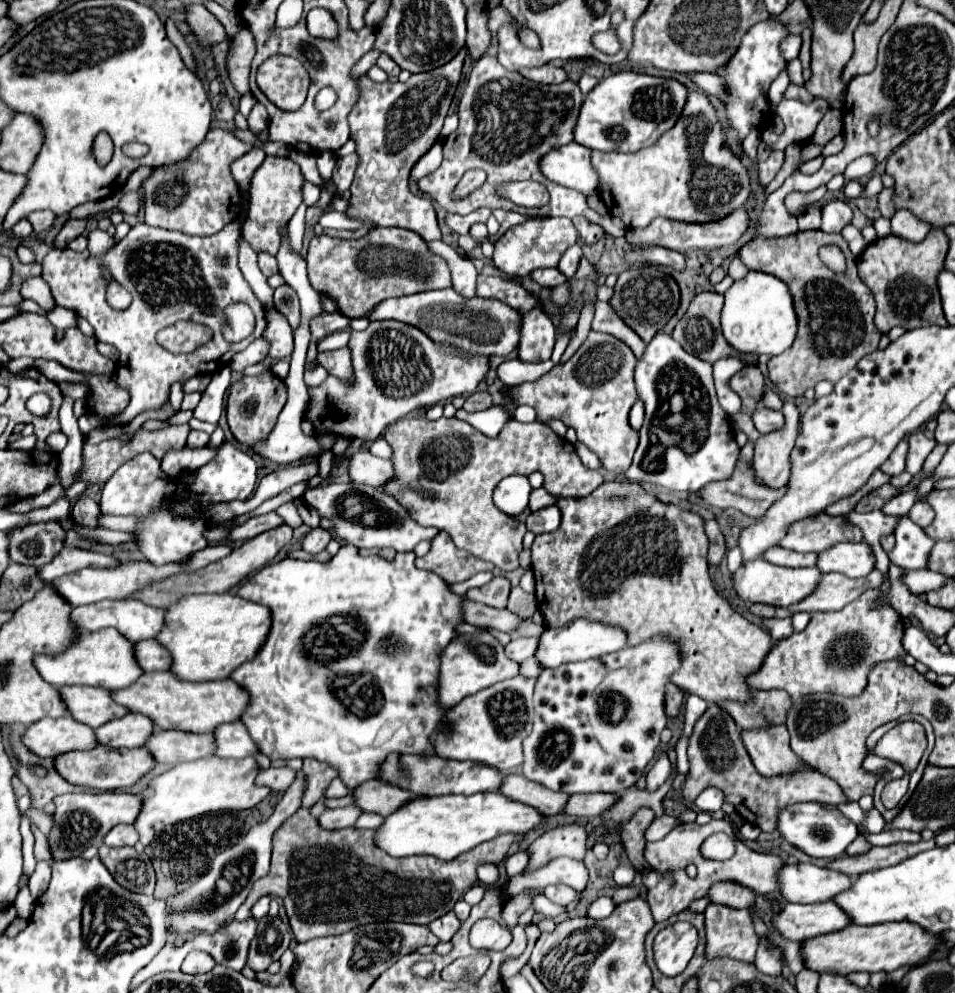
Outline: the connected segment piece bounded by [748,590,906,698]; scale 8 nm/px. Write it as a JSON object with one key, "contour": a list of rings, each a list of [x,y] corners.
{"contour":[[[868,590],[838,612],[816,612],[802,632],[778,640],[764,658],[760,672],[748,676],[752,690],[786,690],[792,698],[830,692],[854,698],[864,692],[872,664],[884,660],[904,660],[902,648],[904,620],[888,604],[880,604],[880,590]]]}

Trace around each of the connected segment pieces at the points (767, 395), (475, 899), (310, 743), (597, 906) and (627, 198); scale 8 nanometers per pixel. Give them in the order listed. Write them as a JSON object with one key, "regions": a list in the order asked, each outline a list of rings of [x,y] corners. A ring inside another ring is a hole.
{"regions":[[[[764,390],[762,404],[764,404],[766,408],[772,408],[772,410],[780,410],[780,408],[782,408],[782,400],[780,400],[780,396],[778,396],[776,392],[772,392],[772,390]]],[[[476,884],[476,886],[472,886],[468,892],[466,892],[466,902],[470,904],[470,906],[476,906],[480,900],[482,900],[482,896],[484,896],[484,886],[482,884]]],[[[344,544],[340,552],[328,562],[304,562],[296,558],[284,558],[278,564],[264,566],[260,572],[238,586],[236,594],[240,598],[252,600],[262,606],[266,604],[272,614],[270,632],[256,656],[240,664],[240,668],[236,668],[236,672],[232,672],[230,676],[230,680],[240,684],[250,694],[248,708],[244,710],[240,720],[248,728],[248,734],[252,736],[258,752],[262,752],[270,760],[308,756],[324,760],[340,772],[342,782],[350,790],[360,786],[364,780],[374,778],[380,770],[380,764],[390,752],[434,754],[430,734],[436,730],[440,718],[444,716],[444,710],[436,706],[436,676],[440,664],[438,654],[456,636],[454,626],[462,622],[460,602],[464,600],[464,596],[450,592],[448,582],[444,582],[434,572],[418,570],[414,566],[414,558],[414,552],[396,554],[394,562],[386,562],[380,556],[362,558],[356,546]],[[336,614],[356,616],[366,628],[358,624],[356,618],[350,618],[350,622],[346,622],[348,618],[344,616],[344,622],[330,622],[328,630],[324,630],[322,624],[332,620],[328,616]],[[352,640],[356,640],[354,646],[346,644]],[[338,676],[354,678],[354,698],[350,698],[344,688],[334,688],[334,680]]],[[[602,896],[602,898],[598,898],[598,900],[594,900],[594,902],[590,904],[590,908],[588,908],[588,916],[600,920],[600,918],[610,916],[612,910],[614,910],[614,902],[612,902],[612,898]]],[[[690,92],[688,94],[688,100],[684,104],[684,112],[680,116],[680,120],[676,122],[676,128],[670,128],[668,132],[664,132],[664,136],[660,136],[660,140],[656,140],[656,144],[652,144],[652,148],[642,148],[640,152],[592,152],[592,168],[596,168],[596,174],[598,174],[598,180],[600,180],[600,188],[598,188],[598,194],[600,198],[604,200],[608,212],[616,218],[620,218],[626,228],[646,228],[654,218],[658,216],[664,216],[664,218],[672,218],[672,220],[682,220],[682,222],[712,222],[712,220],[720,220],[724,216],[728,216],[732,210],[740,208],[748,196],[750,196],[750,180],[748,180],[748,172],[746,168],[742,166],[742,162],[726,148],[724,144],[724,130],[720,130],[720,122],[716,118],[716,112],[712,110],[708,98],[702,94],[702,92]],[[690,160],[696,160],[694,166],[690,164]]]]}

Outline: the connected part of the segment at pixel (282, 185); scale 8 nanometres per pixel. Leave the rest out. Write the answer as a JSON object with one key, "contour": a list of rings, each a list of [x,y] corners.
{"contour":[[[266,156],[266,160],[258,166],[250,182],[250,206],[248,216],[242,224],[242,236],[254,248],[256,254],[270,254],[276,256],[280,248],[280,228],[294,216],[298,206],[302,204],[302,186],[304,176],[300,166],[290,158],[282,156]]]}

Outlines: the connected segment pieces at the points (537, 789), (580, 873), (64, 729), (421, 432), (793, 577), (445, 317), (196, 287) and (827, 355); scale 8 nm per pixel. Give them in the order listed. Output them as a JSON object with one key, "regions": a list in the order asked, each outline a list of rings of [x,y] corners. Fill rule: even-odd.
{"regions":[[[[506,774],[502,784],[500,784],[500,794],[504,794],[510,800],[528,804],[536,810],[540,810],[540,814],[544,816],[554,816],[558,812],[562,812],[568,794],[562,792],[552,792],[536,782],[524,780],[522,774]]],[[[556,858],[544,868],[533,872],[523,871],[514,876],[506,889],[506,894],[515,896],[525,888],[538,889],[540,892],[550,884],[566,884],[574,890],[584,890],[588,882],[588,870],[584,862],[572,858]]],[[[64,714],[60,718],[42,718],[26,728],[22,744],[40,758],[56,758],[72,750],[90,750],[98,746],[94,730]]],[[[404,418],[386,428],[384,440],[392,446],[390,460],[396,472],[396,480],[390,480],[390,484],[384,486],[382,492],[396,496],[396,500],[400,500],[400,504],[404,504],[408,512],[412,512],[412,520],[424,524],[424,528],[434,526],[438,530],[448,532],[458,548],[474,554],[480,560],[492,562],[502,572],[518,568],[518,554],[522,552],[522,540],[527,532],[524,522],[500,514],[492,504],[492,492],[502,478],[510,474],[528,476],[532,472],[542,472],[544,490],[556,498],[588,496],[604,482],[604,478],[596,470],[590,470],[580,462],[574,446],[568,440],[556,436],[548,424],[540,422],[522,424],[510,420],[498,436],[488,438],[476,428],[472,428],[468,422],[456,418],[440,418],[434,422],[428,422],[424,418]]],[[[750,560],[744,562],[734,574],[732,574],[732,586],[736,590],[736,596],[742,598],[744,602],[752,604],[772,604],[772,606],[790,606],[806,598],[808,594],[814,592],[818,586],[822,574],[818,568],[782,568],[774,566],[766,560]]],[[[454,288],[382,300],[380,304],[374,306],[368,318],[414,324],[416,328],[422,328],[422,332],[430,336],[434,344],[450,346],[452,350],[458,350],[464,356],[488,356],[488,358],[494,356],[506,358],[518,346],[522,326],[522,314],[516,312],[514,308],[508,308],[506,304],[500,304],[500,300],[488,300],[478,296],[466,298],[458,294]]],[[[240,217],[212,236],[190,236],[184,232],[136,224],[126,238],[104,254],[90,254],[88,250],[74,252],[70,248],[52,248],[46,254],[42,260],[42,278],[50,284],[56,304],[84,316],[92,324],[96,340],[112,344],[120,352],[116,362],[118,384],[132,392],[132,400],[128,408],[112,420],[112,424],[128,424],[142,410],[160,408],[170,396],[172,382],[186,382],[192,376],[224,368],[232,352],[236,354],[244,350],[252,340],[262,336],[266,328],[266,310],[238,268],[238,240]],[[100,264],[112,268],[114,278],[132,294],[132,304],[126,310],[114,310],[108,306],[106,284],[98,270]],[[220,282],[224,282],[224,286]],[[234,302],[244,302],[252,308],[256,316],[256,330],[244,342],[232,346],[224,340],[222,328],[226,324],[224,308]],[[176,320],[208,324],[214,332],[212,342],[200,346],[192,354],[172,354],[164,350],[156,344],[156,332]],[[226,354],[228,360],[218,360]]],[[[822,230],[796,232],[784,238],[758,238],[740,248],[738,254],[750,270],[778,276],[788,284],[798,316],[798,334],[792,348],[768,360],[770,382],[790,398],[798,398],[806,388],[816,386],[820,380],[838,382],[852,370],[864,354],[878,350],[882,338],[874,326],[874,296],[860,280],[856,258],[848,250],[840,234],[826,234]],[[826,244],[838,246],[846,256],[844,274],[832,272],[822,264],[818,250]]]]}

